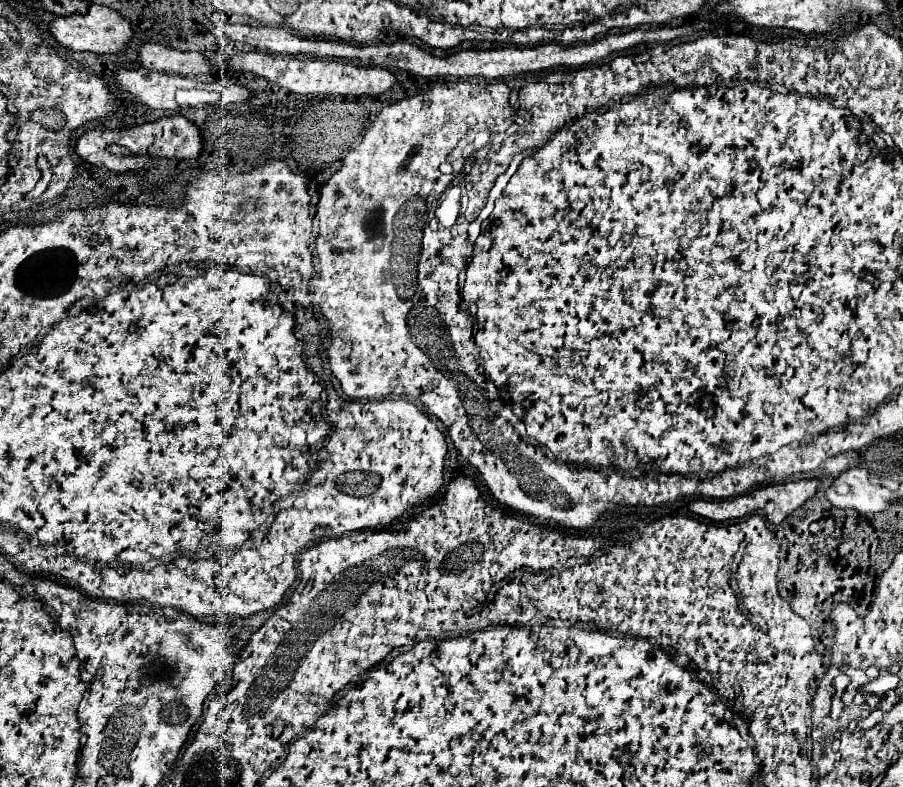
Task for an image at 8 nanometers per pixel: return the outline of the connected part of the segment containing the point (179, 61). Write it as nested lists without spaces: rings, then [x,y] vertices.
[[[144,43],[138,49],[138,55],[142,67],[152,71],[176,73],[176,75],[198,75],[210,71],[206,57],[202,57],[200,53],[176,51],[160,43]]]

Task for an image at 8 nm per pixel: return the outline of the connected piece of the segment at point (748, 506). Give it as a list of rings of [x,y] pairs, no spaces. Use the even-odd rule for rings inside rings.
[[[820,479],[790,481],[790,483],[780,483],[780,485],[768,485],[768,487],[762,487],[754,493],[742,495],[742,497],[736,497],[736,499],[726,499],[726,501],[704,501],[704,499],[700,499],[700,501],[692,501],[688,505],[688,509],[696,515],[702,515],[702,517],[710,519],[710,521],[728,521],[728,519],[746,517],[750,513],[760,513],[770,523],[782,523],[784,517],[788,517],[792,511],[802,507],[810,497],[814,497],[818,487],[820,487]],[[778,513],[782,513],[782,515],[778,515]]]

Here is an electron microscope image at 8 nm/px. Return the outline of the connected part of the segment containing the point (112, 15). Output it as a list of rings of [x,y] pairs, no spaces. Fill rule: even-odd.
[[[92,3],[88,7],[88,13],[72,13],[70,17],[56,17],[48,25],[48,33],[64,47],[72,51],[92,51],[92,53],[118,53],[126,47],[126,43],[132,37],[130,23],[120,17],[114,9]]]

